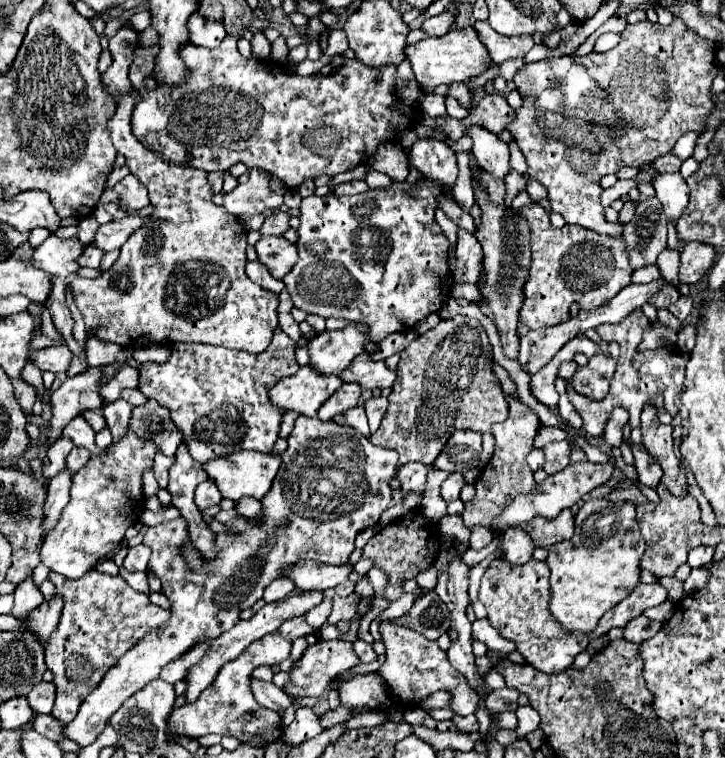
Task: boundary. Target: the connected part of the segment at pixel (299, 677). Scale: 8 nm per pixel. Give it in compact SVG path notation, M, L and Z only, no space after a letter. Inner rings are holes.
M318 641L314 645L308 645L308 649L302 653L302 657L294 663L292 671L290 671L290 679L286 681L286 685L282 687L282 691L290 697L290 699L300 699L300 697L320 697L322 691L328 687L328 683L336 677L342 675L344 671L352 669L354 665L358 665L358 657L352 649L350 641ZM306 687L312 691L310 695L306 695Z

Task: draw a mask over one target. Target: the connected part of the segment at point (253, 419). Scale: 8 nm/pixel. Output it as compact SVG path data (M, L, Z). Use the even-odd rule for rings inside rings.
M276 329L268 349L258 355L212 345L172 345L172 355L164 365L142 363L138 367L138 389L170 411L192 459L204 463L234 453L234 449L266 449L270 453L278 439L282 413L268 401L268 389L296 371L294 341Z

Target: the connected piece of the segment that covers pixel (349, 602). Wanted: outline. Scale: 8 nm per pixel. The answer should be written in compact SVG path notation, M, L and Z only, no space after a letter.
M352 593L348 597L334 597L334 607L332 607L332 613L328 617L328 623L354 619L358 603L360 603L360 597L356 593Z

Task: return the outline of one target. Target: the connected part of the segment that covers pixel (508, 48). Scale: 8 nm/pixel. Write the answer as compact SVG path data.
M488 21L474 23L476 33L480 33L480 41L484 41L492 63L504 63L508 59L522 59L532 47L532 37L504 37L496 33Z

